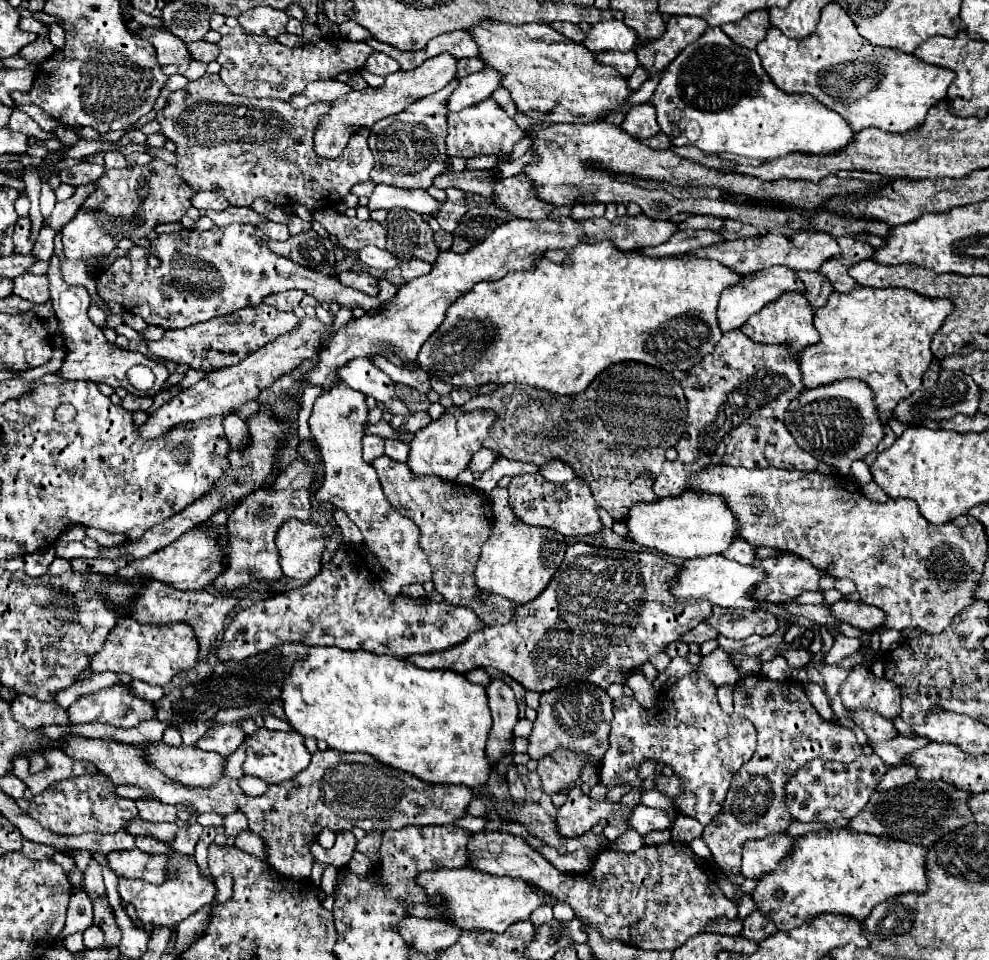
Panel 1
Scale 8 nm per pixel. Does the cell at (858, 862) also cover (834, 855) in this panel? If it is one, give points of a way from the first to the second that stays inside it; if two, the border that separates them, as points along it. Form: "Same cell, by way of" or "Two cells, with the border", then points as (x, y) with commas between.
Same cell, by way of (847, 858)

